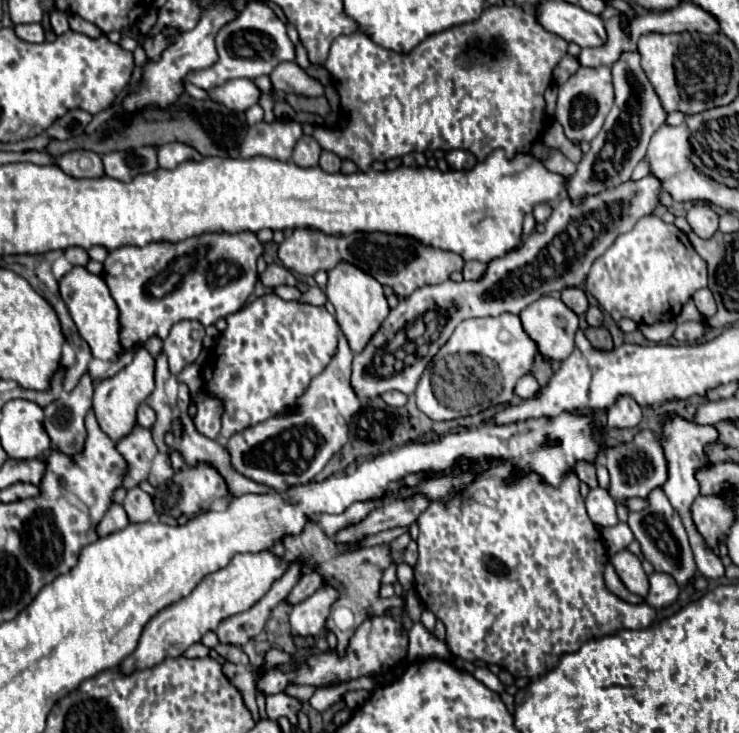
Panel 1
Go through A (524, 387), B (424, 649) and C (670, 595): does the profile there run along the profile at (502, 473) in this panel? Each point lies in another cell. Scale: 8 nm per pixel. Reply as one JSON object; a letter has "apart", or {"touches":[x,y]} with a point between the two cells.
{"A":"apart","B":{"touches":[448,647]},"C":{"touches":[650,605]}}

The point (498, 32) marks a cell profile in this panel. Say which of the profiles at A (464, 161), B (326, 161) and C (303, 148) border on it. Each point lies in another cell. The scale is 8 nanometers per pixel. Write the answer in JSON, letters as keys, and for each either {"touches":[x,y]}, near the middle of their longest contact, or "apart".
{"A":{"touches":[464,149]},"B":{"touches":[333,152]},"C":{"touches":[317,142]}}

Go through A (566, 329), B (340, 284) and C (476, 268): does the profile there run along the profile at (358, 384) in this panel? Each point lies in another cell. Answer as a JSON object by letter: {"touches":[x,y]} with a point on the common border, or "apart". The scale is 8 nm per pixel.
{"A":{"touches":[535,301]},"B":{"touches":[374,333]},"C":{"touches":[479,276]}}

